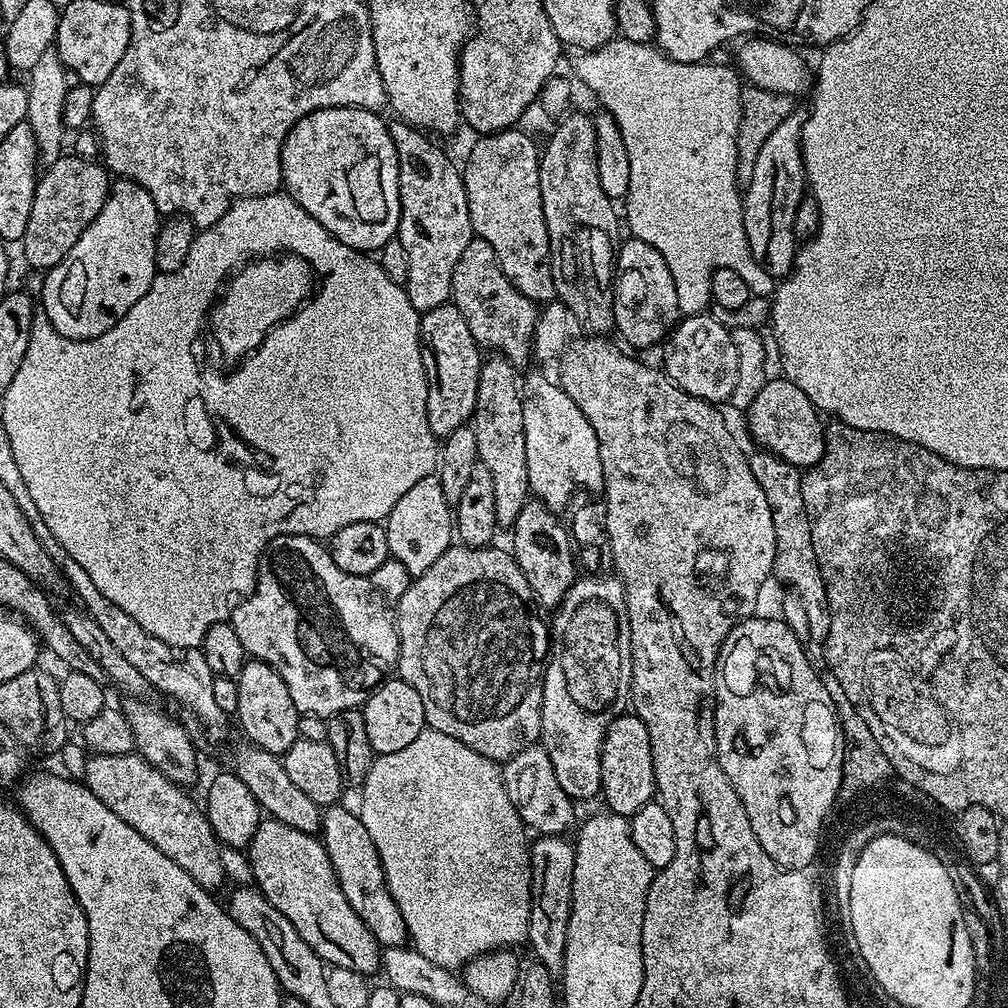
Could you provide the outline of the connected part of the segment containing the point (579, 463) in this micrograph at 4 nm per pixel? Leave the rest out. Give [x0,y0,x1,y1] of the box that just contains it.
[522,374,603,510]

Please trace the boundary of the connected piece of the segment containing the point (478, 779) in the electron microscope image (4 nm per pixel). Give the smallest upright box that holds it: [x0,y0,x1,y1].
[358,726,532,970]

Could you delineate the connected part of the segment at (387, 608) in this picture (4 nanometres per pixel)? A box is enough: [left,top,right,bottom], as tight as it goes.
[230,536,410,718]

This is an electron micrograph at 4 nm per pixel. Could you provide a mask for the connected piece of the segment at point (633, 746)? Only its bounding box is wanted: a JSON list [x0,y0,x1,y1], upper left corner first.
[600,714,656,818]

